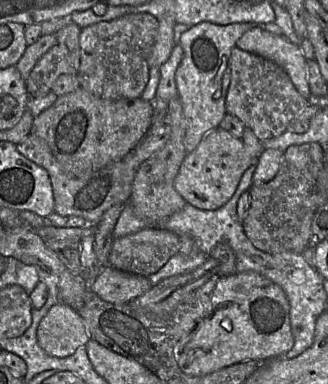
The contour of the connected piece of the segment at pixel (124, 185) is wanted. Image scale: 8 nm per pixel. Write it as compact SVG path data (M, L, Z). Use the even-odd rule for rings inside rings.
M167 124L162 127L151 127L143 139L122 159L88 174L75 175L66 171L56 160L47 143L31 133L22 142L18 143L16 148L23 156L48 172L54 199L53 212L55 211L62 216L82 217L89 226L95 227L109 208L114 205L125 206L129 203L133 181L139 167L165 146L170 134L171 129Z

